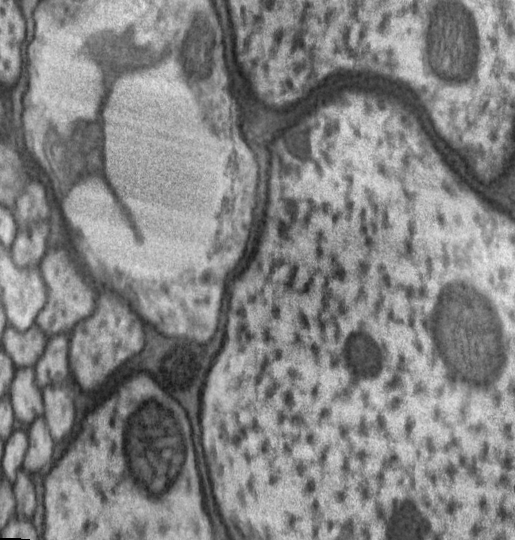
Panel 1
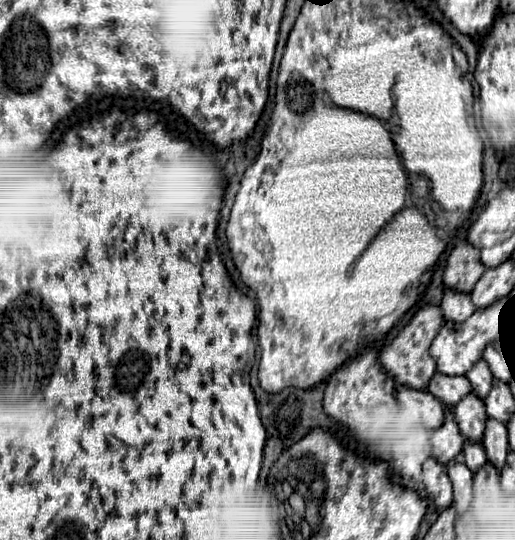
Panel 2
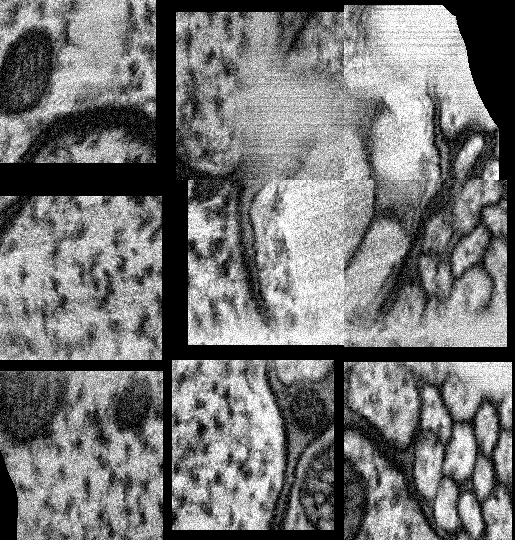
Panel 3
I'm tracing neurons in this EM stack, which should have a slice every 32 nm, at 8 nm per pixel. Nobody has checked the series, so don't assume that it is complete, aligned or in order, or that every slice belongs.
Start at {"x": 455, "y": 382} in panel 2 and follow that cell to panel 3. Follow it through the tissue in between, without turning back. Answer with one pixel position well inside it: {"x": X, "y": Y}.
{"x": 462, "y": 400}

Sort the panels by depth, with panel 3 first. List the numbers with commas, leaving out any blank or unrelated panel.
3, 1, 2

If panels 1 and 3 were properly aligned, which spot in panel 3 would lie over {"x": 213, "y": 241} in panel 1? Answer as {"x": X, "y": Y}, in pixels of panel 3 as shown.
{"x": 291, "y": 283}

